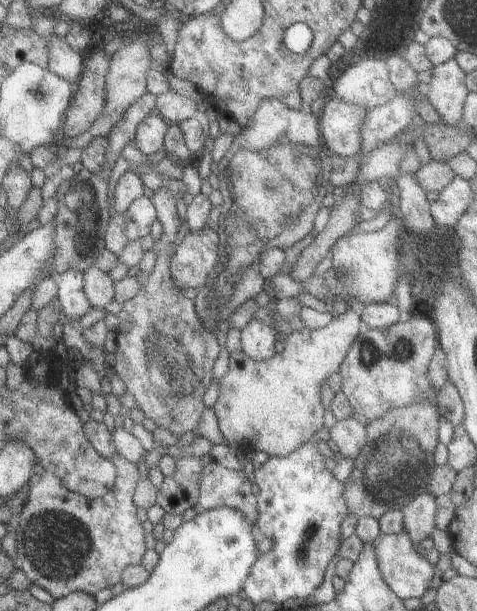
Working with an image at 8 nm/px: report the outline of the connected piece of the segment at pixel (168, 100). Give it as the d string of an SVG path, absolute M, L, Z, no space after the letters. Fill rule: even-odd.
M170 89L156 96L154 113L163 118L167 124L178 124L193 117L195 102L187 97L181 97Z

